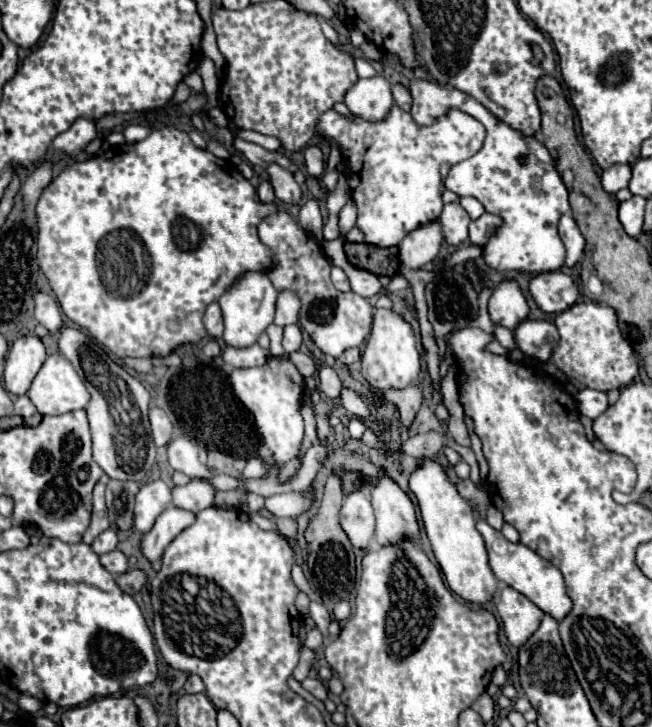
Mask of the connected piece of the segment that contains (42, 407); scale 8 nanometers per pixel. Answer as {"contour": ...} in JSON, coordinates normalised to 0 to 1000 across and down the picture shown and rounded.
{"contour":[[[80,487],[55,514],[43,547],[61,569],[101,569],[129,561],[138,542],[110,501],[95,487]]]}

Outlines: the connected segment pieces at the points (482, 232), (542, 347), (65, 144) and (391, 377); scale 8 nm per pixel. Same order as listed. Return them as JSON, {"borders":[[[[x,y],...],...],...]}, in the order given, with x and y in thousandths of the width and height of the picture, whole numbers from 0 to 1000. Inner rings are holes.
{"borders":[[[[748,292],[739,294],[733,303],[721,305],[721,333],[730,338],[742,338],[767,308],[770,308],[770,303],[764,297],[748,294]]],[[[810,440],[788,454],[791,476],[813,492],[828,498],[844,498],[844,490],[853,479],[856,457],[847,443],[837,440]],[[847,465],[847,468],[840,468]]],[[[117,165],[104,182],[95,182],[83,190],[83,204],[98,212],[120,212],[147,190],[147,168],[144,165]]],[[[577,426],[574,448],[555,484],[555,514],[574,536],[620,534],[644,514],[644,481],[632,448],[601,426]]]]}

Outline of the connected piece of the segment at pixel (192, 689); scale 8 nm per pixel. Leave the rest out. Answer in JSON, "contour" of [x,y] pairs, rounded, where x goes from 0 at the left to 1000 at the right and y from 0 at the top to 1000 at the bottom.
{"contour":[[[291,927],[291,930],[288,930],[288,935],[285,935],[285,941],[282,941],[282,949],[285,949],[288,955],[313,952],[313,938],[307,935],[307,930],[301,930],[301,927]]]}

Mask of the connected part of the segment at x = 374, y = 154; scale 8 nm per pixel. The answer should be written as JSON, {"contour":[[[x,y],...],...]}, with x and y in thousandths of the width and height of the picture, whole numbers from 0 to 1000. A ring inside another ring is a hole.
{"contour":[[[610,146],[601,149],[592,165],[574,171],[549,160],[531,165],[518,154],[503,151],[494,157],[485,179],[512,190],[521,201],[534,226],[540,275],[549,283],[546,311],[558,319],[564,336],[583,341],[610,338],[626,319],[675,300],[681,286],[681,242],[696,226],[727,215],[739,204],[745,187],[745,176],[727,160],[699,149],[690,149],[669,169],[647,176]],[[564,179],[574,182],[571,195],[564,193]]]}

